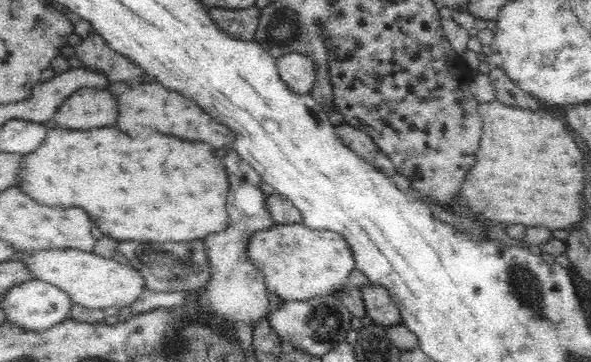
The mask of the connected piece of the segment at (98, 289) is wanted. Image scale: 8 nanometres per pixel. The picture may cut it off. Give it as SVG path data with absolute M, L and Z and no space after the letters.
M43 250L16 255L31 272L33 279L50 283L67 293L71 301L87 309L106 307L129 307L144 291L145 276L128 263L119 264L112 259L104 259L93 252L71 250Z

